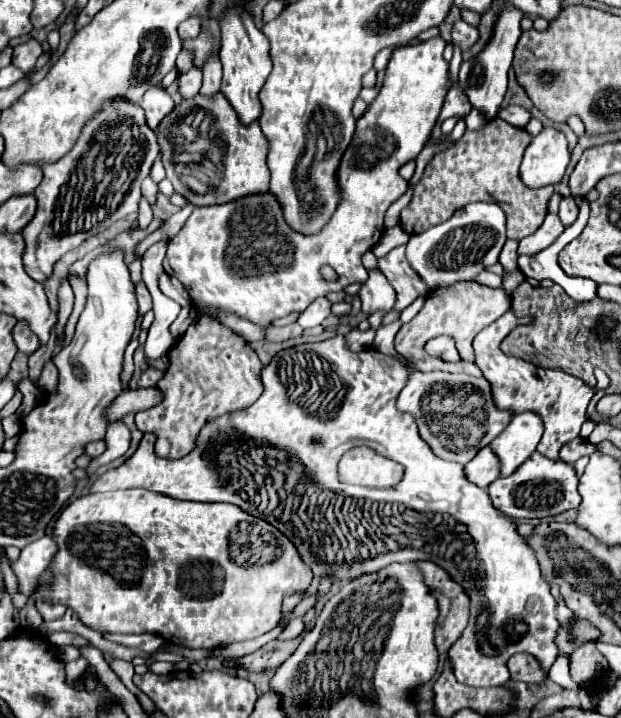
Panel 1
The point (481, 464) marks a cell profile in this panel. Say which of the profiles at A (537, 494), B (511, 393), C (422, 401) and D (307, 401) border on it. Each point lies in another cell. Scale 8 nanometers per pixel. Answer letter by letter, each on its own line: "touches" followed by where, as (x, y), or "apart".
A: touches (492, 482)
B: apart
C: touches (476, 454)
D: touches (471, 481)

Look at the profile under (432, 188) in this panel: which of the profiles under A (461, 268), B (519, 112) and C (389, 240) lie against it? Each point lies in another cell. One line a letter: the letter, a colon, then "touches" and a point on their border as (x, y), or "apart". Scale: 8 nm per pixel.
A: touches (464, 206)
B: touches (510, 124)
C: touches (404, 230)

